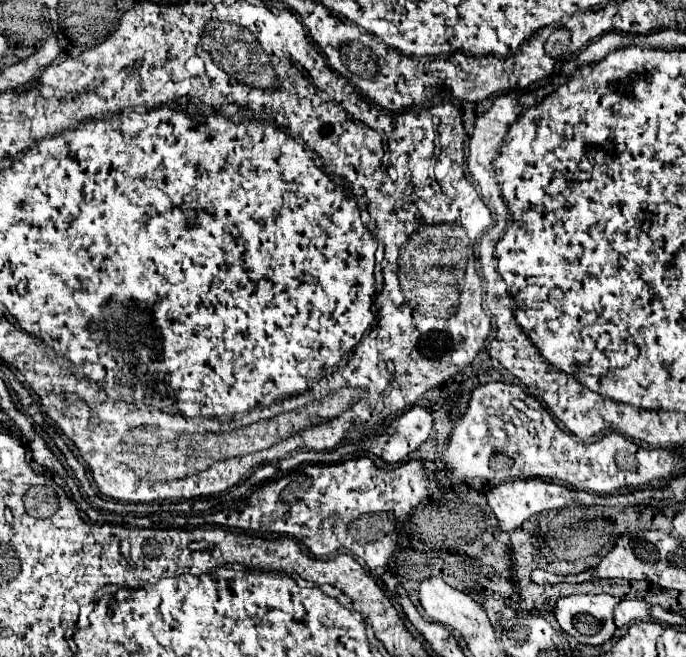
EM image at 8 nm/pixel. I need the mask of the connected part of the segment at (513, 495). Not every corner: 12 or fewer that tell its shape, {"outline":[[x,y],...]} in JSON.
{"outline":[[544,479],[500,483],[486,501],[502,531],[570,503],[570,491]]}

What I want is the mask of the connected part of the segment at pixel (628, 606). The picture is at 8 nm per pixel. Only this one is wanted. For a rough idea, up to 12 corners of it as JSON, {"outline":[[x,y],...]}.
{"outline":[[620,601],[614,609],[616,629],[642,619],[644,603]]}

